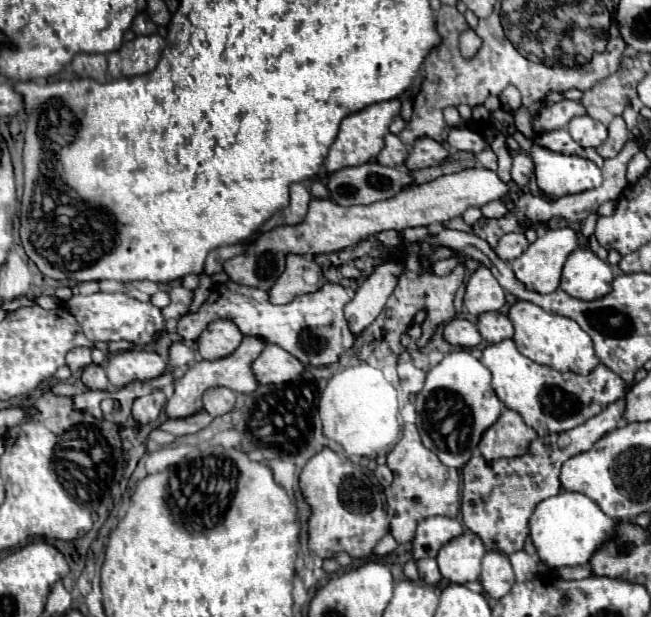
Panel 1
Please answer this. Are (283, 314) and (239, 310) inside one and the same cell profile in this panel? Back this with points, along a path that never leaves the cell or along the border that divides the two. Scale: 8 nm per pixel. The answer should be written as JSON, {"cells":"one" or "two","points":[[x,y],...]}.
{"cells":"one","points":[[253,318]]}

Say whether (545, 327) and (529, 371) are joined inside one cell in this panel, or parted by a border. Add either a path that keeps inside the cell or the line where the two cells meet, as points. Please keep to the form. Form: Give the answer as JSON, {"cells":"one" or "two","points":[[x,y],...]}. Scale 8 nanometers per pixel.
{"cells":"two","points":[[512,338],[518,351],[523,353],[528,359],[561,372],[571,371],[572,373],[587,375],[601,364]]}

